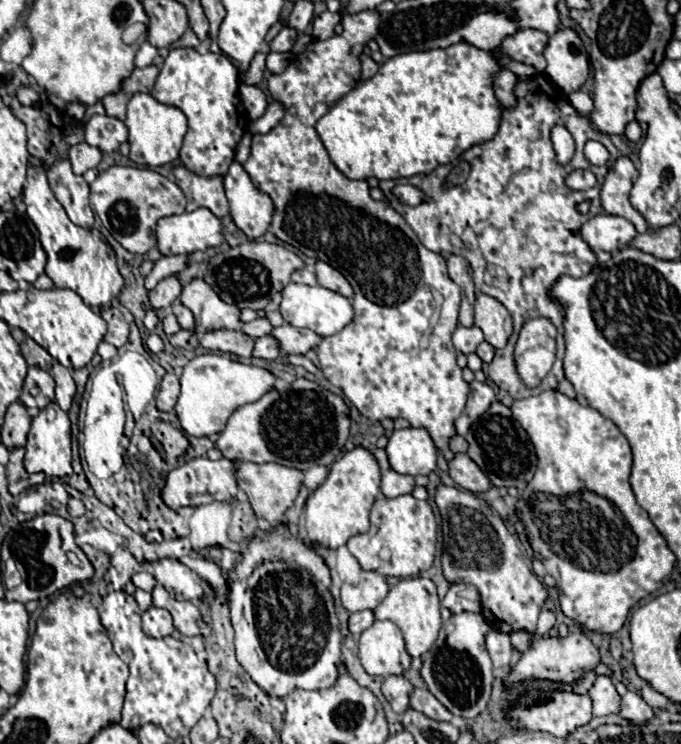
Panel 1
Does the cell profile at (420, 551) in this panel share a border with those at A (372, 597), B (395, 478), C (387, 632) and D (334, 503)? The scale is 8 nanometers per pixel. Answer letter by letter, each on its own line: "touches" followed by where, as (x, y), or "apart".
A: touches (378, 573)
B: touches (395, 496)
C: apart
D: touches (368, 521)

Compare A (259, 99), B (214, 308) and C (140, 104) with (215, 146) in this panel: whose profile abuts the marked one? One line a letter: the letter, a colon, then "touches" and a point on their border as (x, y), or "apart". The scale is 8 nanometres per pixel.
A: touches (242, 102)
B: apart
C: touches (181, 112)

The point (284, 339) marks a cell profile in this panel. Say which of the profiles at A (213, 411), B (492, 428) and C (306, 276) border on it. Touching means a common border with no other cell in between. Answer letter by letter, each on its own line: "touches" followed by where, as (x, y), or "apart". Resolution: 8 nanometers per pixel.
A: apart
B: apart
C: apart

